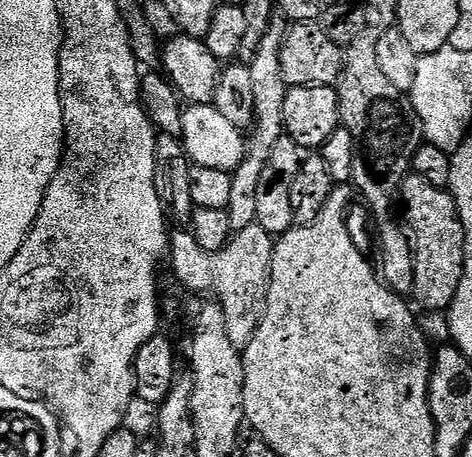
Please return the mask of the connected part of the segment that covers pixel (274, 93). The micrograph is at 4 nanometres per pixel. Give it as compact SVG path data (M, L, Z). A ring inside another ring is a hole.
M274 17L263 37L263 45L259 45L259 53L255 53L255 61L247 64L251 73L252 92L255 93L255 113L253 126L247 135L245 156L236 171L232 172L231 201L227 210L230 215L230 229L233 233L256 224L255 204L259 193L259 181L263 178L263 169L267 169L267 161L271 161L271 149L275 149L275 141L279 141L285 135L283 101L287 84L283 77L281 50L285 44L286 34L286 20Z

